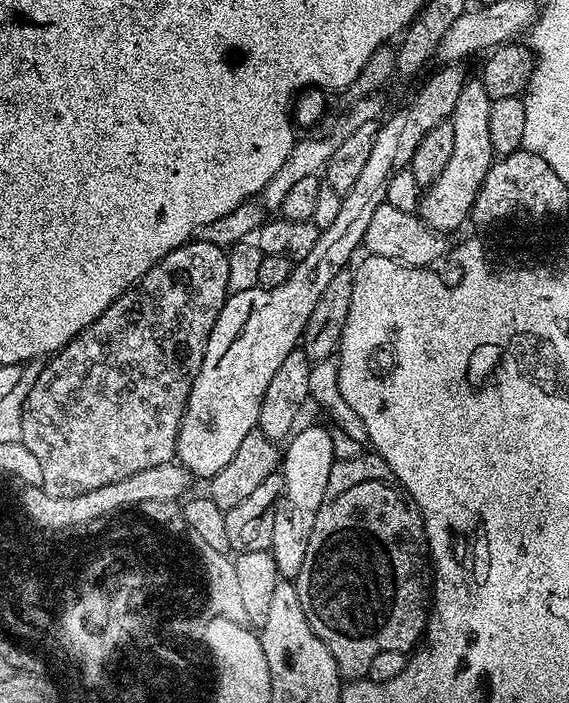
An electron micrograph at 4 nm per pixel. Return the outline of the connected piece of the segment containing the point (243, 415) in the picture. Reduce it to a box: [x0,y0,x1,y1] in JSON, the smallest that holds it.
[176,63,466,478]

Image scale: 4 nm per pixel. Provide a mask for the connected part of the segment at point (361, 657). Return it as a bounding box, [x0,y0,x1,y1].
[294,454,430,682]

